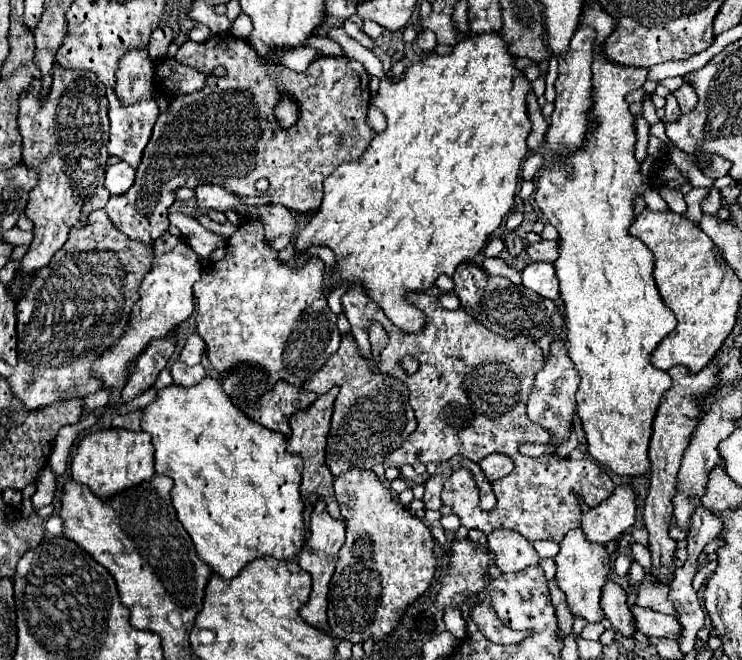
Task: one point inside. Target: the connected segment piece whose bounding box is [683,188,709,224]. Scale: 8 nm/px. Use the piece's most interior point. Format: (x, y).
(693, 199)

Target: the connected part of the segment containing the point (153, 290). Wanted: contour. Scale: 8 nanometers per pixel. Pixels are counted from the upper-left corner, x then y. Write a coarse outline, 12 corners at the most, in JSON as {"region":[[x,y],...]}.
{"region":[[161,234],[125,334],[91,374],[119,402],[129,364],[185,322],[201,276],[185,238]]}

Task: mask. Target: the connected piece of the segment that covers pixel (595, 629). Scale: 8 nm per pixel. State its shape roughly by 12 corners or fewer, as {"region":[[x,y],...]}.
{"region":[[587,624],[581,636],[587,640],[599,640],[605,626]]}

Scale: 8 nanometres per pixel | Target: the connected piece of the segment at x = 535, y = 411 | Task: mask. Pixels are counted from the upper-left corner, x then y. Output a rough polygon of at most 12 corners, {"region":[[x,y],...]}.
{"region":[[565,338],[549,344],[527,416],[565,442],[579,374]]}

